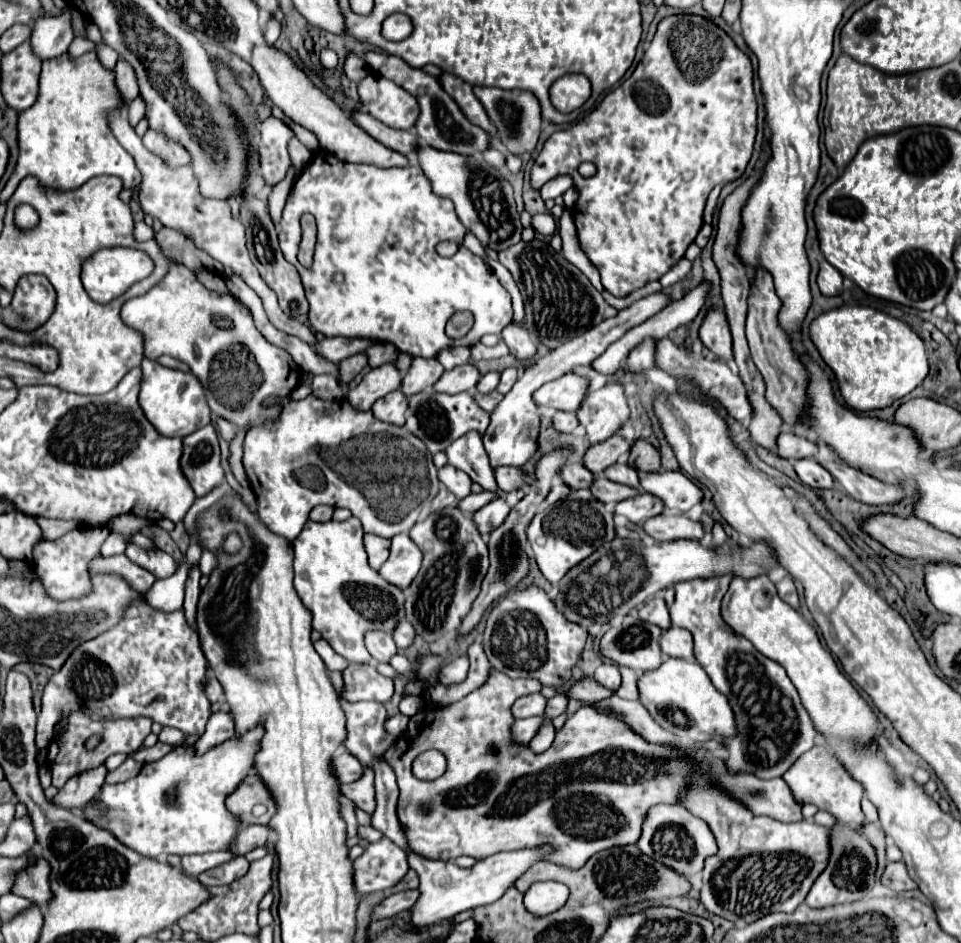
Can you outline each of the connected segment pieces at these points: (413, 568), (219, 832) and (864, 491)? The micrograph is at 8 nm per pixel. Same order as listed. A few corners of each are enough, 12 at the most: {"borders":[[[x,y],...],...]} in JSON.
{"borders":[[[394,535],[390,557],[378,571],[406,589],[422,553],[406,535]],[[264,725],[104,785],[86,819],[158,859],[234,845]],[[836,462],[824,469],[850,497],[868,505],[896,503],[902,485],[864,473],[843,472]]]}

